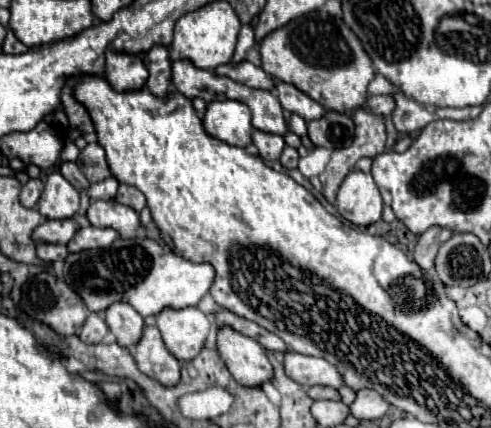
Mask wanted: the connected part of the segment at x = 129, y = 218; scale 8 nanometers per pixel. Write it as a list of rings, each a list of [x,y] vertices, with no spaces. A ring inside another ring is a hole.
[[[114,199],[90,203],[88,221],[94,227],[110,227],[126,239],[136,237],[136,231],[140,227],[140,215],[132,207],[126,207]]]

